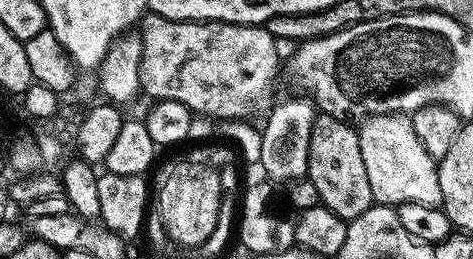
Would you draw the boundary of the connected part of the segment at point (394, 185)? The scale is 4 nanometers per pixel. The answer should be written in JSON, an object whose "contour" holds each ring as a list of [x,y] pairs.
{"contour":[[[370,114],[360,123],[357,136],[374,203],[394,208],[408,202],[424,206],[441,206],[438,159],[432,158],[427,148],[419,144],[419,136],[415,136],[412,121],[406,115]]]}

